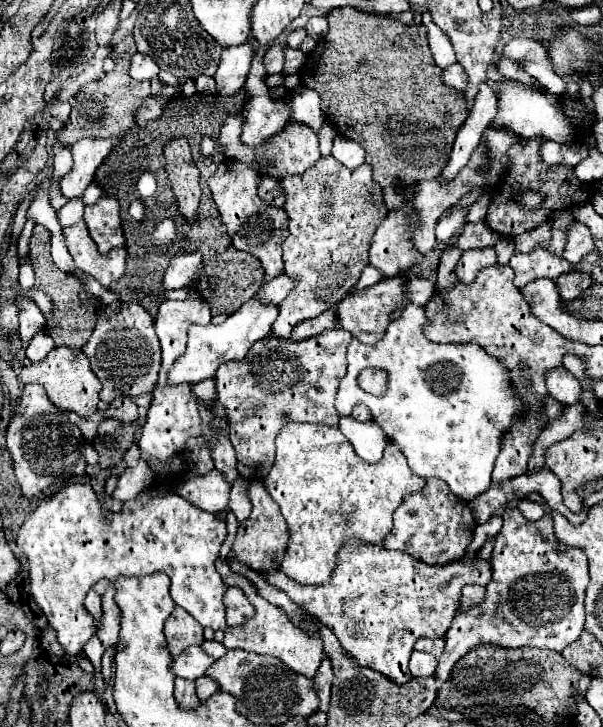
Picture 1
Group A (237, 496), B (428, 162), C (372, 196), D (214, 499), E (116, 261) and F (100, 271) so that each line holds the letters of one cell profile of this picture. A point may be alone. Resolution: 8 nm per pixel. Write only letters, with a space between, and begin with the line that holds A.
A
B
C
D
E F

